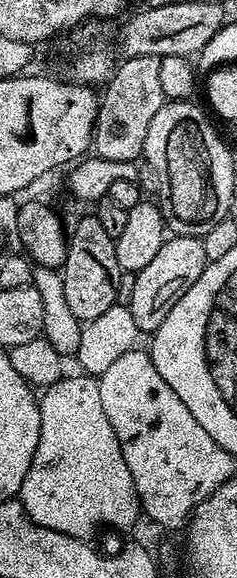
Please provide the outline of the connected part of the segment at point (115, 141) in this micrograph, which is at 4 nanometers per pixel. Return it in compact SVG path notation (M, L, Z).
M157 56L123 58L118 61L102 89L104 92L99 96L95 129L91 135L94 155L114 162L138 161L142 157L149 125L152 124L157 110L161 110L165 103L160 71L161 62Z

